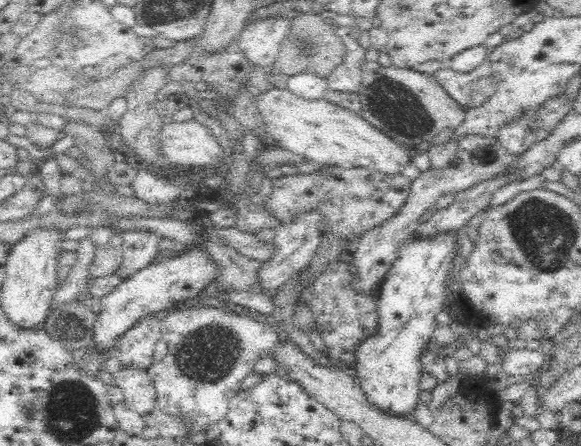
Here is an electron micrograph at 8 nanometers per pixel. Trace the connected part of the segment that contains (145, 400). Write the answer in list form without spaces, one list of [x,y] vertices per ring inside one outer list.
[[[120,365],[112,374],[115,384],[122,389],[126,406],[143,417],[156,410],[156,393],[147,369],[130,368]]]

